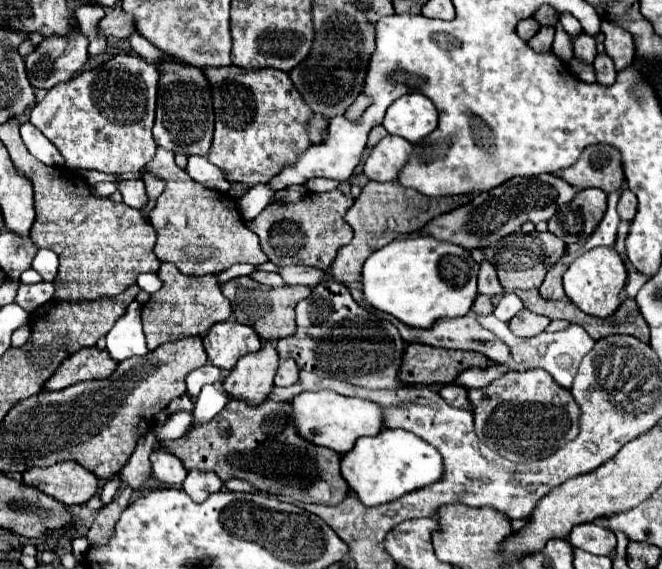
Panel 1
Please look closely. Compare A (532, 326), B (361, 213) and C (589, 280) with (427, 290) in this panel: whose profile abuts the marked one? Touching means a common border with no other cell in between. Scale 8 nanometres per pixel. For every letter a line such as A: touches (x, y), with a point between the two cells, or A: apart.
A: apart
B: touches (379, 248)
C: apart

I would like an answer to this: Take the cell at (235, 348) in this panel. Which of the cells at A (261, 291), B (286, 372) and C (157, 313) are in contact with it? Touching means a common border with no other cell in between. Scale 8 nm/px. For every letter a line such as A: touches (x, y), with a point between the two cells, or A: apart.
A: touches (252, 328)
B: apart
C: touches (213, 325)

